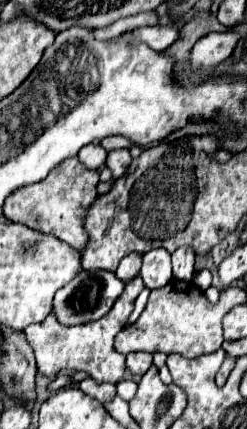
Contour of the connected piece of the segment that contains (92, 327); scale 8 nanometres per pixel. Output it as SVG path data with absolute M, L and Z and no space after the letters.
M136 276L134 280L128 282L124 294L114 302L112 310L100 320L92 320L78 326L66 326L66 324L60 324L56 314L52 312L44 318L44 322L28 326L28 342L36 354L38 372L44 376L56 376L60 370L70 370L70 372L84 370L98 384L120 382L126 372L126 364L124 364L124 354L114 350L114 336L126 326L128 316L134 310L134 300L142 290L144 290L144 282L140 276Z

